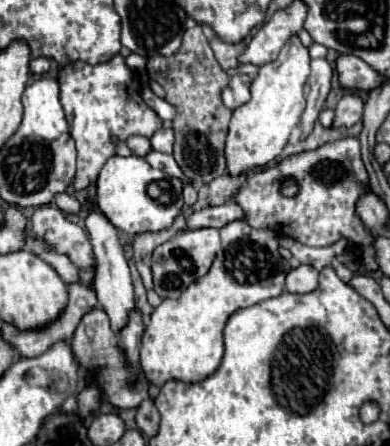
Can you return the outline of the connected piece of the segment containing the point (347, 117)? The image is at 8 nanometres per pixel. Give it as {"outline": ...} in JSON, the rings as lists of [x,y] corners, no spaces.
{"outline":[[[346,92],[340,102],[338,102],[338,108],[336,108],[336,118],[334,118],[334,124],[332,126],[354,126],[356,122],[362,120],[362,114],[364,114],[364,102],[358,94],[354,92]]]}

